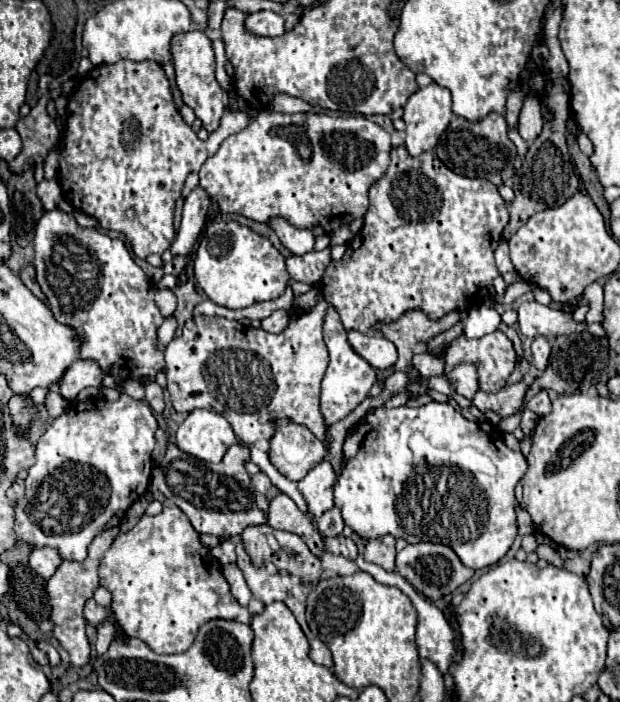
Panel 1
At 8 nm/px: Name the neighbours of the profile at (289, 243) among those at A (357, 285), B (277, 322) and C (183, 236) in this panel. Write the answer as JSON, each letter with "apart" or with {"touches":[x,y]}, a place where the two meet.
{"A":"apart","B":"apart","C":"apart"}

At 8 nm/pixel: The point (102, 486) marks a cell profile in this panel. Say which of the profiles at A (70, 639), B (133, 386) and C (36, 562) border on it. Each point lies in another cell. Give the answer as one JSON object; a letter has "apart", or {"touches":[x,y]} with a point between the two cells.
{"A":{"touches":[88,545]},"B":{"touches":[132,397]},"C":{"touches":[49,547]}}

